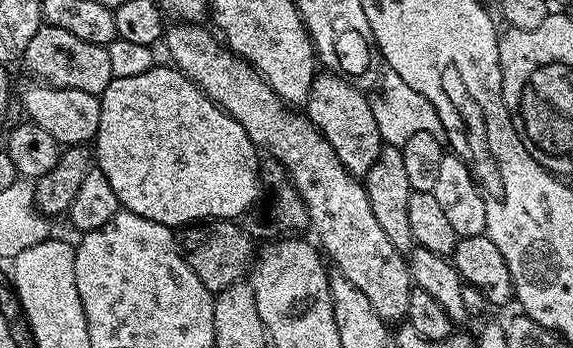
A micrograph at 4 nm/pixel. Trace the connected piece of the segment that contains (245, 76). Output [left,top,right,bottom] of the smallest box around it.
[163,20,409,322]

